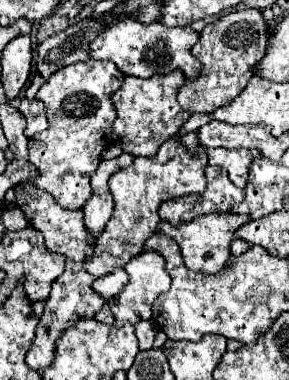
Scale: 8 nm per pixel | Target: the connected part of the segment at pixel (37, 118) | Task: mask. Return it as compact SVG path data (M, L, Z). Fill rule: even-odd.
M22 98L18 102L18 110L26 116L26 130L24 130L24 134L28 138L32 138L36 132L42 132L42 130L48 128L44 104L40 100L26 100L26 98Z

